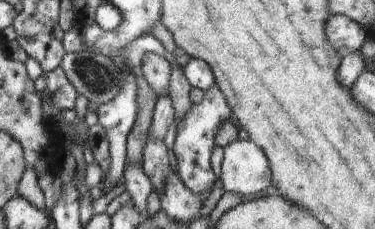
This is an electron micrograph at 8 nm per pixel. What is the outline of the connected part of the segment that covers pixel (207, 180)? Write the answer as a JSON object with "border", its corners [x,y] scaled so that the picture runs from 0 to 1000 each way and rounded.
{"border":[[[568,376],[563,393],[544,402],[541,437],[515,450],[509,480],[493,498],[493,515],[475,537],[472,585],[461,633],[461,668],[472,699],[472,760],[496,799],[499,821],[515,847],[557,838],[573,803],[573,760],[563,734],[563,655],[573,638],[573,576],[592,559],[595,533],[621,520],[621,485],[613,454],[603,441],[592,393]]]}

